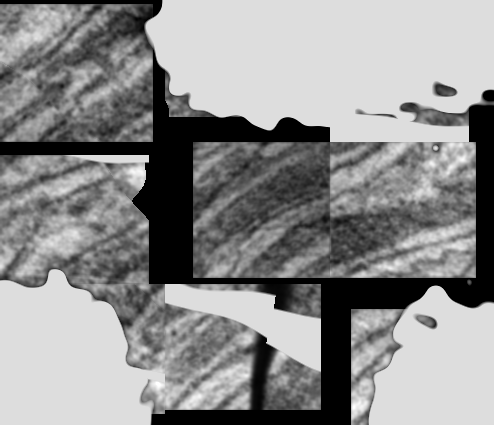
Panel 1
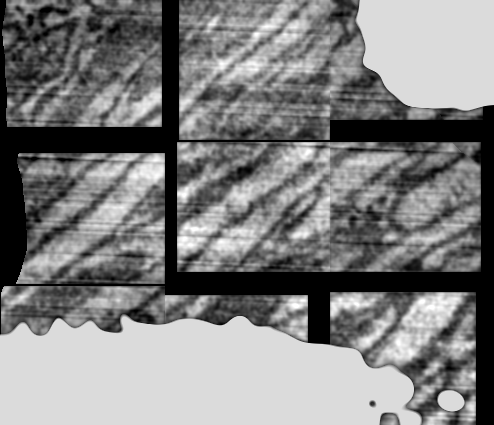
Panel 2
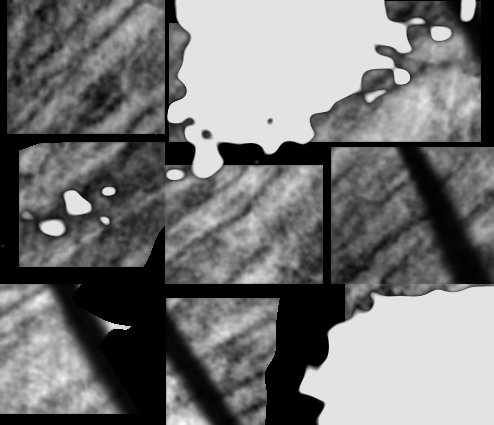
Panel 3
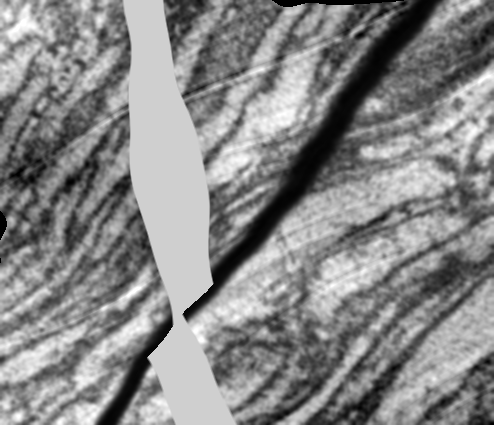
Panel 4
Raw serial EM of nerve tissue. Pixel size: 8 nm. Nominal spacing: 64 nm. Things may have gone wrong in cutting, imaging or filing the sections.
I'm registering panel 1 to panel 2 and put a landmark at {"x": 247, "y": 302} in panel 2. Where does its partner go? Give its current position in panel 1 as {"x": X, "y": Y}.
{"x": 346, "y": 232}

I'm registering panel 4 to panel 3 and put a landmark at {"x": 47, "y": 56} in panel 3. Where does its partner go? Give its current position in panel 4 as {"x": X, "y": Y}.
{"x": 44, "y": 257}

